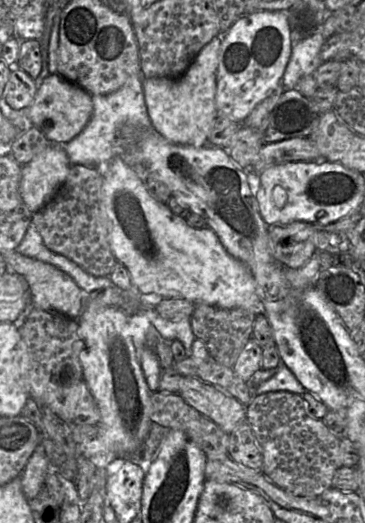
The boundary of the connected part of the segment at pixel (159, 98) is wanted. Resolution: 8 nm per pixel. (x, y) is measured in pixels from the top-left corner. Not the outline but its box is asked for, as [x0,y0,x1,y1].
[143,36,222,147]

